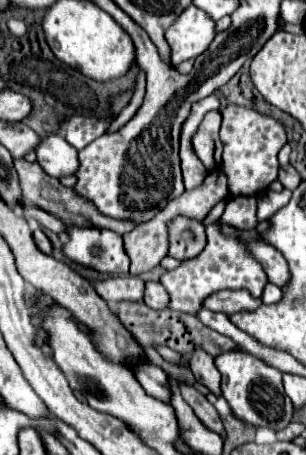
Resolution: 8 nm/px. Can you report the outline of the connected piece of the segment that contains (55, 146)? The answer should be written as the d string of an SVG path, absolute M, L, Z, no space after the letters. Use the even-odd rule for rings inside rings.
M50 134L50 136L40 138L40 142L36 146L36 158L38 158L38 164L44 168L44 172L54 178L70 176L78 168L76 148L72 148L58 134Z

